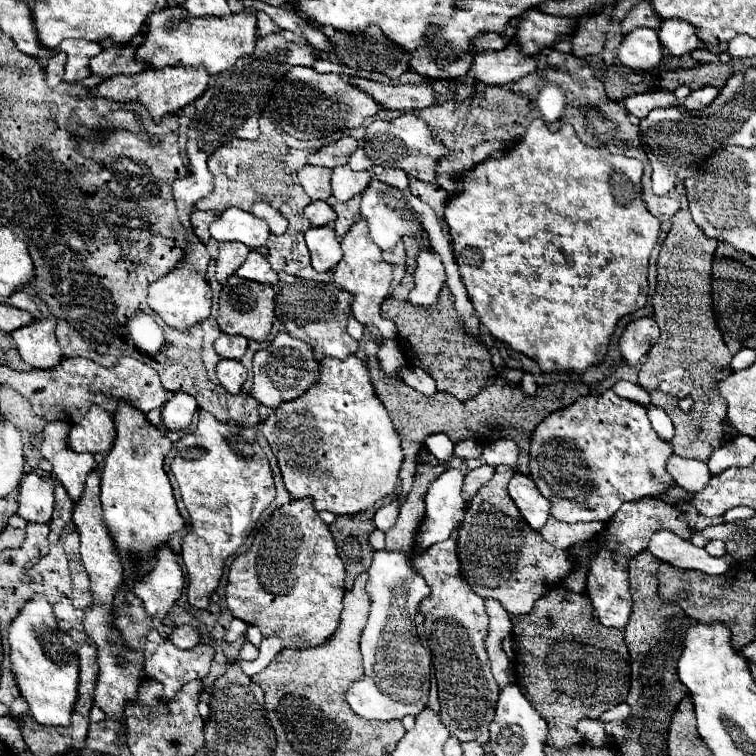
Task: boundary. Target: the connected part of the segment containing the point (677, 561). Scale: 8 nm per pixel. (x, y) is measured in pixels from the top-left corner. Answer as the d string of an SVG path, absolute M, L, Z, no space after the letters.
M669 530L655 532L649 542L649 552L661 562L667 562L679 570L699 570L713 576L725 574L737 562L729 554L713 558L705 552L705 548L697 548L689 540L683 540Z

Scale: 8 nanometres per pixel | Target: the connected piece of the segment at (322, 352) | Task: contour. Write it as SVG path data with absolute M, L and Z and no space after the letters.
M285 272L279 274L279 282L273 286L273 290L275 290L277 318L281 320L281 324L291 336L311 344L315 360L323 360L327 356L343 360L357 352L359 344L345 330L347 314L351 314L351 294L347 294L345 290L339 290L333 284L301 280Z

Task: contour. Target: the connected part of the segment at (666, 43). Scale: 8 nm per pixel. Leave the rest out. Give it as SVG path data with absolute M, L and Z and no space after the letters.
M679 20L661 22L659 42L663 46L663 52L677 58L693 52L699 46L699 38L695 38L695 30L691 30L687 22L679 22Z

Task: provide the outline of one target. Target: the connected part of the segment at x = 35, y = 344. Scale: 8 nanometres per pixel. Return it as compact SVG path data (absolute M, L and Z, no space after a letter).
M33 296L33 300L39 306L41 318L15 330L11 336L13 336L17 350L21 352L21 358L25 364L29 364L31 368L49 370L49 368L57 366L63 358L63 352L55 338L57 320L51 314L51 310L41 302L41 298Z

